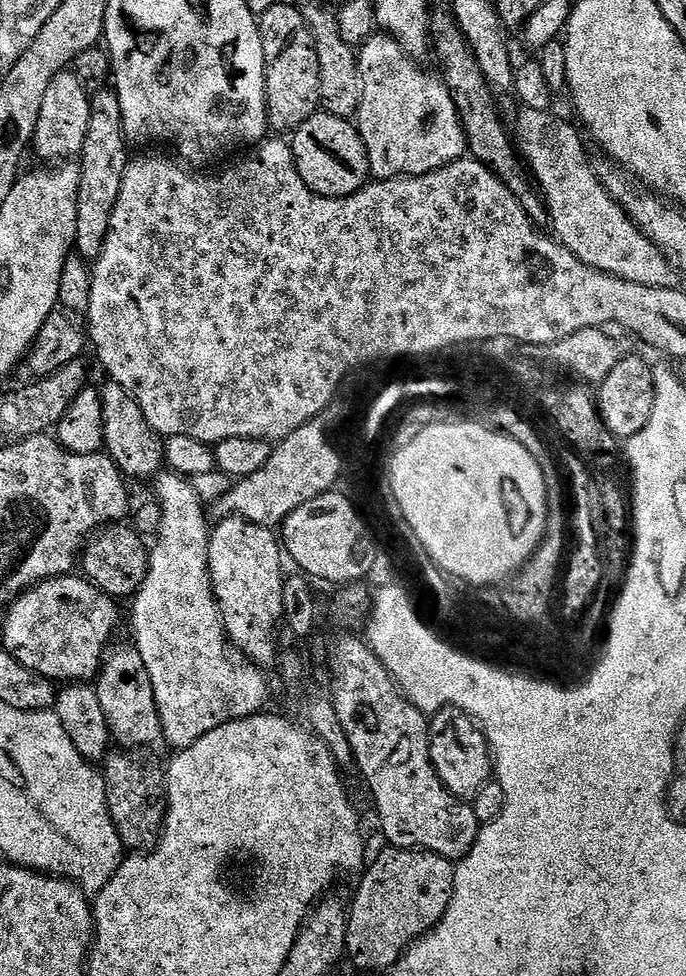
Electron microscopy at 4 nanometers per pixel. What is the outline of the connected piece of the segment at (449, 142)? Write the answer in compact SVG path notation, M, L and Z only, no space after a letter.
M374 34L358 48L360 74L359 101L354 124L368 155L368 170L376 180L395 180L401 176L425 176L456 160L465 159L468 139L460 121L454 98L450 98L443 79L431 76L404 52L403 46L387 34Z

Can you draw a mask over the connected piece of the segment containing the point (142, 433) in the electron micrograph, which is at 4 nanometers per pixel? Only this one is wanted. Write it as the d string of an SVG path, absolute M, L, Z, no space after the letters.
M108 382L105 388L99 389L102 402L102 444L107 455L120 468L125 477L149 476L155 477L161 471L164 459L164 443L156 431L146 422L138 402L122 386Z

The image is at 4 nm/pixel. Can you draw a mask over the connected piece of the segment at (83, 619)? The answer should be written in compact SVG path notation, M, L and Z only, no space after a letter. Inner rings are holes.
M80 574L42 580L21 592L3 613L3 651L46 680L91 681L99 673L110 644L108 639L120 624L120 608L116 604L119 603L113 597L107 596ZM20 639L24 639L21 648Z

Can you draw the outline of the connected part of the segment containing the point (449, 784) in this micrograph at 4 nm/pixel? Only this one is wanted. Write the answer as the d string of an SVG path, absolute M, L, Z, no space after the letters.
M451 706L440 709L430 720L428 753L441 783L454 796L472 798L490 780L490 749L475 721Z

